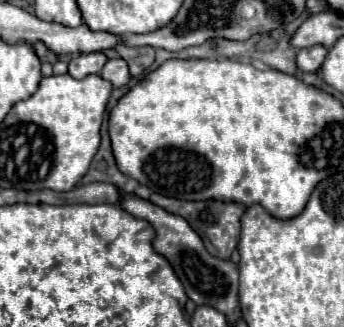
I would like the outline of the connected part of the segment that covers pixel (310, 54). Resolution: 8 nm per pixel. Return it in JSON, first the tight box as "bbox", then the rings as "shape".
{"bbox":[297,45,327,73],"shape":[[[313,45],[313,47],[307,47],[307,49],[301,49],[297,53],[297,67],[303,71],[303,73],[313,73],[313,71],[319,71],[323,61],[327,57],[327,47],[323,45]]]}

